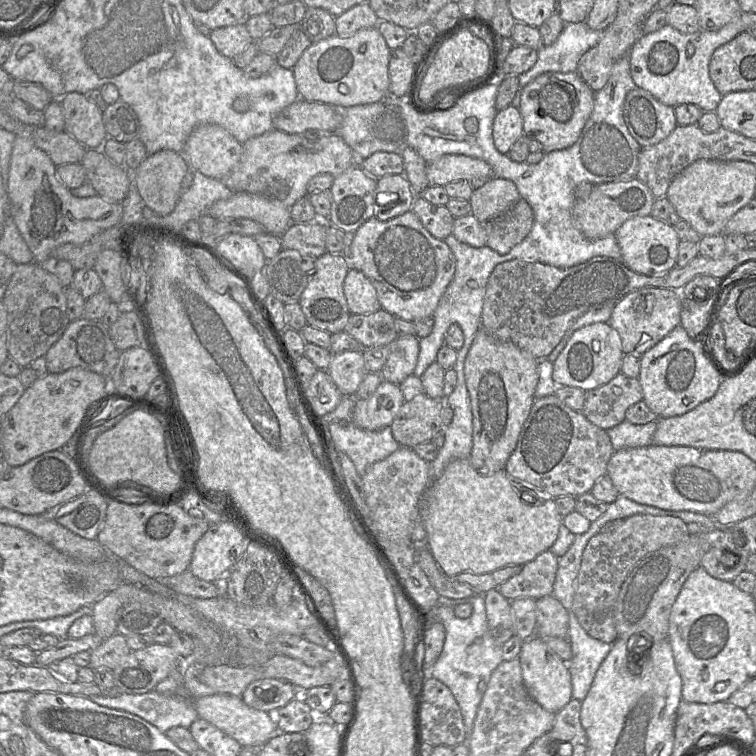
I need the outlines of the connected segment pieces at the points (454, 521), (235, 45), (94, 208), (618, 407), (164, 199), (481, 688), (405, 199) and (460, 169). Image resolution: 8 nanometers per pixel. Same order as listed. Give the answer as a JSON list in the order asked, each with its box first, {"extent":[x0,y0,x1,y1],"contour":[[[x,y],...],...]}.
[{"extent":[418,459,564,576],"contour":[[[456,459],[451,461],[437,480],[431,480],[429,482],[425,489],[425,493],[419,500],[418,513],[420,513],[423,525],[427,531],[427,547],[434,556],[439,567],[447,576],[456,576],[462,573],[485,574],[508,565],[523,566],[553,546],[558,537],[560,525],[563,523],[564,518],[558,512],[555,499],[548,498],[540,506],[527,505],[519,498],[505,469],[499,470],[492,475],[481,475],[472,467],[469,459]]]},{"extent":[209,23,254,60],"contour":[[[245,23],[214,29],[211,31],[209,38],[217,50],[231,60],[254,41]]]},{"extent":[7,136,122,264],"contour":[[[16,136],[10,159],[7,194],[8,216],[14,220],[34,262],[38,264],[46,261],[56,247],[67,243],[83,244],[101,231],[119,225],[122,218],[121,203],[105,200],[98,195],[74,196],[59,180],[57,166],[30,137]]]},{"extent":[581,373,643,430],"contour":[[[619,373],[610,382],[586,391],[581,411],[596,426],[608,430],[625,420],[627,409],[643,400],[638,378]]]},{"extent":[132,150,189,216],"contour":[[[161,150],[145,157],[132,172],[132,181],[145,204],[165,216],[176,207],[182,194],[182,180],[189,170],[183,154]]]},{"extent":[428,594,503,742],"contour":[[[474,594],[470,598],[464,599],[463,603],[473,606],[471,616],[466,619],[458,618],[452,606],[441,604],[435,606],[435,621],[443,623],[446,638],[443,650],[430,669],[428,676],[440,680],[451,690],[463,716],[467,742],[467,738],[473,731],[477,710],[491,674],[503,662],[503,659],[502,645],[495,642],[488,628],[484,596]]]},{"extent":[375,175,416,221],"contour":[[[385,175],[377,179],[375,216],[387,221],[412,209],[416,194],[404,175]]]},{"extent":[427,155,492,186],"contour":[[[443,155],[428,163],[427,177],[430,186],[474,178],[492,178],[491,166],[485,161],[465,155]]]}]

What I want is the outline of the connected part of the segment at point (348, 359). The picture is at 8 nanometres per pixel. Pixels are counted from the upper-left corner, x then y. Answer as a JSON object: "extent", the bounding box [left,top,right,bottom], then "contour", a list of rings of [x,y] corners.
{"extent":[327,351,368,397],"contour":[[[364,351],[333,354],[327,372],[344,397],[355,396],[368,373],[364,364]]]}

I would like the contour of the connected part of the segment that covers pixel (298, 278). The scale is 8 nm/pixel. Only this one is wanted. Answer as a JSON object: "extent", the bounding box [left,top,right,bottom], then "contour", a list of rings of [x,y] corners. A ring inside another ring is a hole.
{"extent":[265,249,315,305],"contour":[[[282,249],[273,259],[267,260],[265,276],[270,287],[270,294],[285,305],[297,303],[315,273],[315,258],[306,256],[294,249]]]}

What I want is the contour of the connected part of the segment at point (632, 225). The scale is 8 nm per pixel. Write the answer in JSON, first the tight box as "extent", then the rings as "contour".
{"extent":[614,215,680,276],"contour":[[[651,215],[635,216],[625,221],[615,231],[614,236],[621,251],[621,260],[639,274],[654,276],[676,266],[680,239],[674,225],[655,219]]]}

